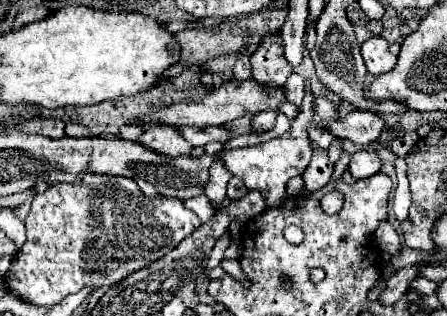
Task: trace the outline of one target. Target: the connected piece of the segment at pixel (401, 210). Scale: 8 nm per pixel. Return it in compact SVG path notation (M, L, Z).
M396 158L396 174L398 174L398 186L394 190L394 214L398 222L404 222L408 218L408 208L410 208L410 188L408 188L404 158Z

